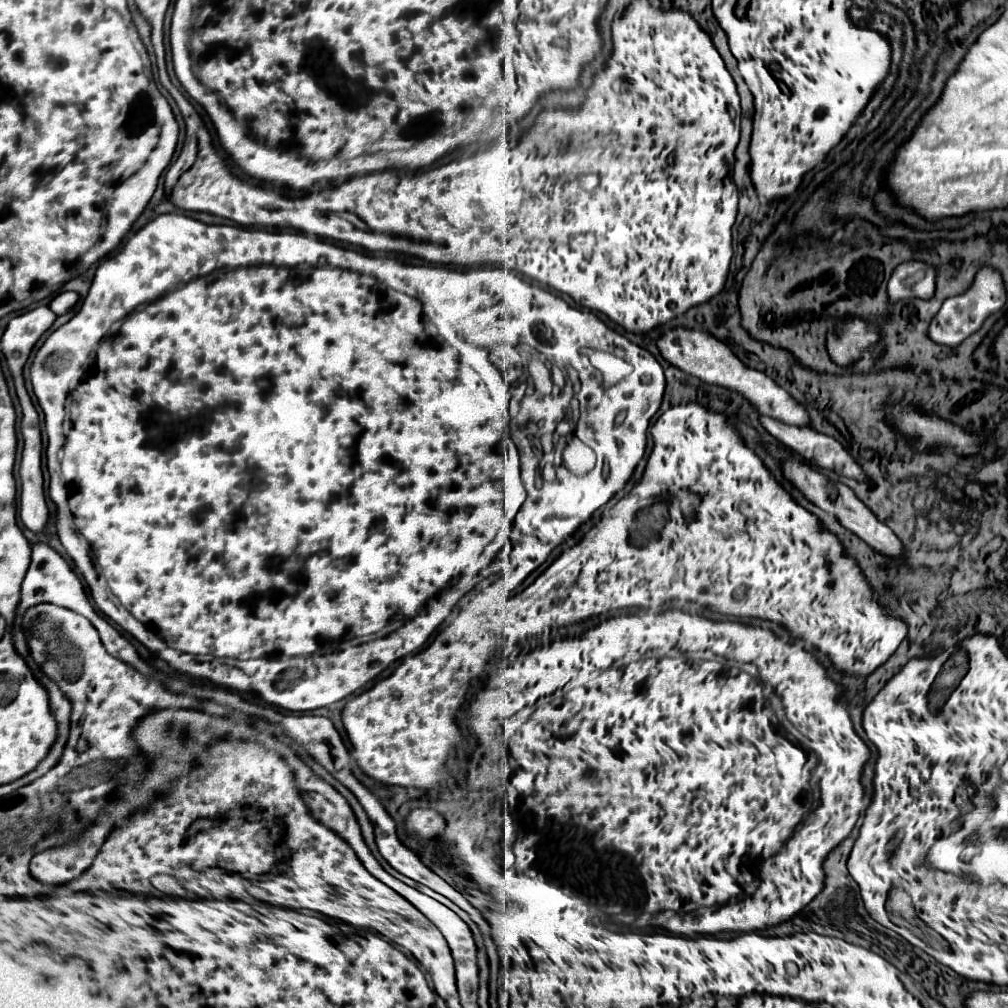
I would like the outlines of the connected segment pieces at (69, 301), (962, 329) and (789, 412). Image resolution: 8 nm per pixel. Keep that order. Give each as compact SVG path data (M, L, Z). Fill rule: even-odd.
M65 291L65 293L59 293L53 301L51 301L51 311L55 313L55 315L63 315L63 313L67 313L75 303L77 303L77 299L79 299L79 295L77 293L73 293L73 291Z
M985 267L977 273L975 283L967 293L957 295L957 297L949 297L943 303L939 313L931 319L927 335L937 345L947 345L947 347L955 348L983 325L983 321L987 319L989 313L999 311L1003 305L1005 305L1005 289L1003 289L1001 273L991 269L991 267Z
M673 327L673 329L667 329L657 339L657 349L659 349L661 357L665 361L669 361L673 367L677 367L679 371L683 371L683 373L687 373L691 377L697 377L703 383L725 387L725 389L729 389L733 393L743 395L763 415L775 417L775 419L783 421L783 423L789 423L789 425L807 427L809 415L807 415L805 407L795 403L793 397L785 389L781 389L773 379L769 379L765 373L755 371L755 369L747 367L743 361L739 361L735 357L735 353L723 341L715 339L713 335L707 335L707 331L699 331L697 327Z

